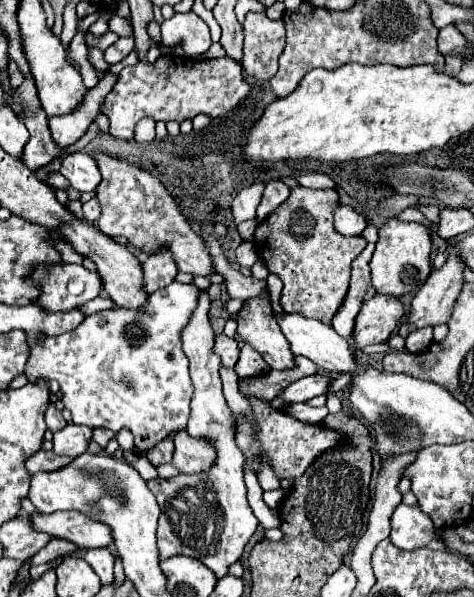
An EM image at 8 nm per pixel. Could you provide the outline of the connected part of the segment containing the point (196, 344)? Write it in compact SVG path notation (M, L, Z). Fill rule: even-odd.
M200 292L198 298L198 308L194 310L190 322L186 324L186 330L182 332L182 350L190 360L190 378L194 384L194 396L192 396L192 412L190 412L190 420L186 426L186 432L192 438L206 438L208 442L212 442L212 446L216 448L216 462L210 470L206 472L198 472L198 474L178 474L174 478L154 478L148 480L150 490L154 490L154 496L160 504L160 520L158 520L158 550L160 550L160 558L172 558L172 556L190 556L196 558L200 562L204 562L214 574L216 578L226 576L228 566L234 564L236 560L240 560L244 546L248 544L250 536L256 532L258 520L252 514L248 500L246 500L246 484L242 478L242 466L244 466L244 454L242 450L238 450L236 444L236 426L234 426L234 418L232 412L226 404L226 398L222 394L222 380L220 380L220 358L212 352L214 346L214 330L210 326L208 320L208 296L206 292Z

